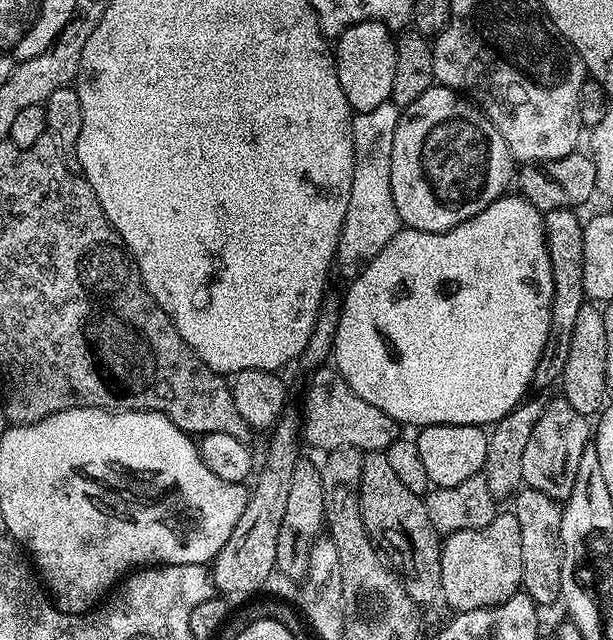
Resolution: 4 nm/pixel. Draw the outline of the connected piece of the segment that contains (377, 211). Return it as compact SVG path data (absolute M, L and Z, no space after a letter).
M388 102L368 112L354 113L351 122L355 147L353 186L349 190L349 210L345 214L341 238L335 251L337 270L339 268L347 280L355 279L401 231L401 221L391 189L393 134L397 130L400 111L396 104Z

